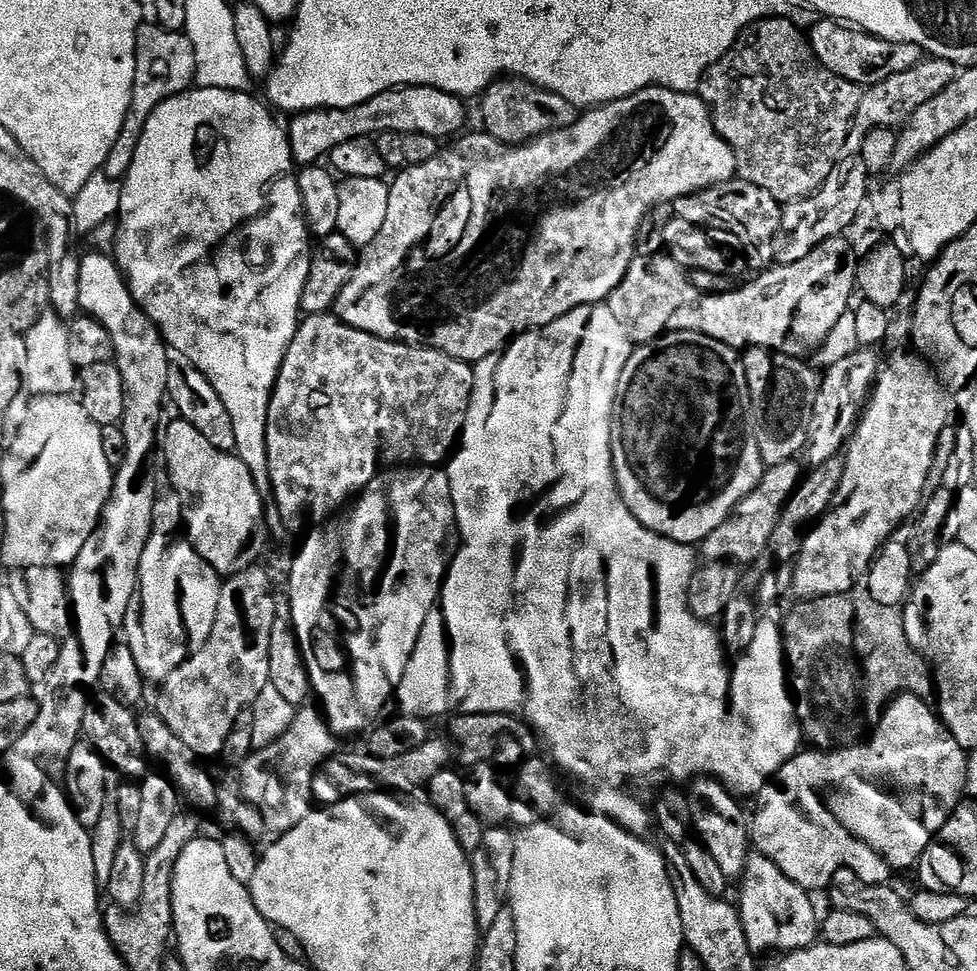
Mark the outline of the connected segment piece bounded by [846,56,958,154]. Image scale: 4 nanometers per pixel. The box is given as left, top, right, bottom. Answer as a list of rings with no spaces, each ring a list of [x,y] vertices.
[[[934,56],[922,58],[917,64],[910,66],[910,70],[902,70],[900,74],[890,74],[890,78],[871,85],[861,95],[856,117],[852,119],[852,126],[848,129],[847,151],[849,153],[852,151],[852,154],[859,153],[860,144],[870,130],[903,125],[912,112],[918,106],[922,106],[922,102],[928,102],[934,94],[950,86],[950,82],[954,82],[957,75],[957,65]]]

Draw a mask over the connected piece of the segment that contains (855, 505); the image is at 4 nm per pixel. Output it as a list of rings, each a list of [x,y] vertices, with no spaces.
[[[904,351],[892,354],[888,364],[886,360],[881,367],[866,401],[866,407],[847,441],[846,451],[842,456],[844,473],[836,496],[832,499],[832,505],[811,525],[804,543],[798,549],[792,569],[791,591],[797,592],[800,598],[851,592],[853,585],[869,571],[878,553],[884,548],[883,544],[891,538],[892,531],[904,519],[907,521],[925,499],[924,487],[930,474],[930,466],[934,462],[938,438],[942,430],[950,424],[947,400],[949,397],[944,385],[932,371],[932,365],[921,355]]]

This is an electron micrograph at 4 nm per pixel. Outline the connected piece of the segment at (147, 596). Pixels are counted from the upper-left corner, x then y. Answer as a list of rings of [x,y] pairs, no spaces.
[[[155,534],[148,537],[136,571],[134,602],[129,604],[128,613],[124,615],[122,636],[138,664],[138,670],[149,685],[163,684],[165,678],[188,659],[194,648],[192,640],[199,641],[205,635],[214,611],[214,594],[219,592],[221,583],[221,573],[211,568],[192,549],[187,539]]]

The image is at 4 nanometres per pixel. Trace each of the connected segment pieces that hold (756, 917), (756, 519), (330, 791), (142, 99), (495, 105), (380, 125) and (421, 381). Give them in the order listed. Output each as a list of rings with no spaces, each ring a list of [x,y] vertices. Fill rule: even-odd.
[[[759,854],[749,855],[744,874],[738,881],[740,900],[738,911],[746,934],[746,942],[753,953],[776,952],[787,954],[797,952],[817,943],[820,920],[816,908],[812,905],[809,889],[795,884],[770,858]]]
[[[786,460],[781,464],[765,467],[764,477],[760,479],[758,486],[740,500],[736,511],[726,518],[726,522],[722,522],[722,526],[718,526],[718,530],[714,530],[714,534],[702,541],[702,556],[705,561],[735,562],[740,566],[748,566],[765,555],[764,551],[772,544],[774,526],[778,526],[782,510],[802,479],[798,465],[796,460]]]
[[[429,738],[426,742],[422,742],[422,746],[414,746],[414,750],[406,750],[406,754],[398,754],[398,758],[378,758],[366,750],[360,752],[337,750],[314,774],[313,801],[317,805],[327,806],[342,802],[351,796],[370,792],[405,794],[404,792],[416,792],[419,788],[420,791],[427,789],[430,778],[434,778],[434,774],[438,774],[453,763],[453,745],[447,739],[444,740]]]
[[[155,22],[141,23],[139,30],[136,31],[136,69],[132,101],[120,137],[116,139],[116,145],[112,147],[108,161],[102,169],[109,179],[119,181],[128,172],[146,118],[150,118],[150,114],[163,100],[177,96],[179,92],[187,92],[193,87],[195,79],[195,52],[190,38],[184,32],[163,28]]]
[[[519,78],[493,80],[482,93],[480,102],[483,127],[488,135],[504,144],[522,144],[535,140],[543,132],[551,132],[553,128],[568,128],[578,115],[577,105],[566,102],[566,98]]]
[[[409,84],[406,88],[389,90],[369,100],[352,102],[347,106],[300,110],[293,118],[292,125],[287,125],[286,128],[292,147],[292,159],[300,166],[314,164],[323,161],[332,153],[334,146],[346,140],[372,138],[378,132],[414,132],[432,135],[440,142],[445,139],[444,136],[452,138],[461,131],[459,128],[468,116],[464,104],[465,101],[461,97],[449,92],[430,86]]]
[[[331,311],[313,312],[305,315],[296,327],[294,338],[284,355],[280,373],[276,379],[276,384],[272,388],[270,410],[266,422],[266,454],[268,455],[268,469],[270,470],[270,482],[272,483],[271,499],[282,514],[285,529],[289,533],[300,531],[300,533],[303,533],[309,526],[315,525],[317,522],[327,521],[341,507],[339,504],[344,499],[347,501],[353,494],[359,493],[376,477],[377,472],[381,471],[382,465],[443,465],[457,447],[460,432],[464,429],[466,410],[468,409],[473,386],[474,368],[467,360],[459,360],[450,354],[439,352],[436,348],[426,348],[419,344],[405,344],[399,340],[384,340],[380,336],[363,332],[349,324],[343,324]]]

